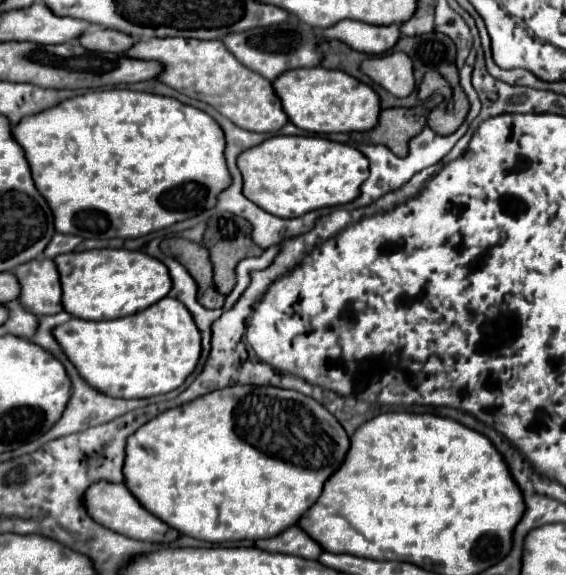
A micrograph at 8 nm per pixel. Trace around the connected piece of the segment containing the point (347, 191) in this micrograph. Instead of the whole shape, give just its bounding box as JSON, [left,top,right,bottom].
[238,136,368,218]

